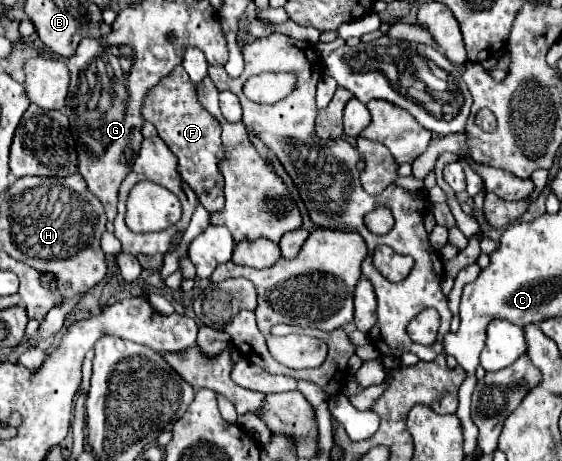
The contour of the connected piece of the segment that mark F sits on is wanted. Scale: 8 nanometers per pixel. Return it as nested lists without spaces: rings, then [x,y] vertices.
[[[174,68],[168,76],[164,76],[148,94],[142,116],[152,122],[158,130],[158,136],[166,142],[166,146],[178,156],[178,170],[184,182],[196,192],[198,200],[206,206],[208,212],[216,212],[224,204],[224,184],[218,170],[218,160],[224,156],[224,146],[220,140],[220,122],[208,114],[198,104],[198,94],[194,82],[188,78],[186,70]]]

